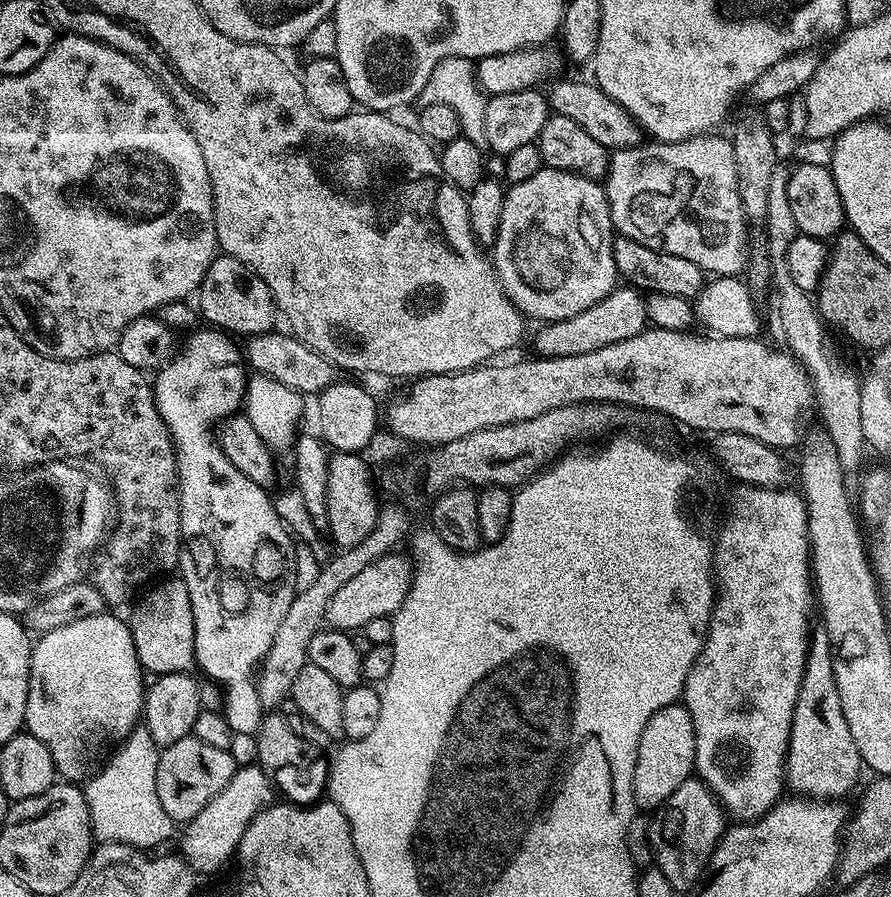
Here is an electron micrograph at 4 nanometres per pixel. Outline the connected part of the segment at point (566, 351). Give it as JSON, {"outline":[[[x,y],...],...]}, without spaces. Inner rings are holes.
{"outline":[[[617,286],[610,294],[606,294],[606,298],[602,298],[602,302],[594,302],[590,310],[574,314],[574,318],[541,323],[532,344],[536,347],[535,355],[540,358],[590,354],[590,350],[602,350],[602,346],[634,338],[634,334],[643,332],[648,323],[648,305],[645,297],[631,286]]]}

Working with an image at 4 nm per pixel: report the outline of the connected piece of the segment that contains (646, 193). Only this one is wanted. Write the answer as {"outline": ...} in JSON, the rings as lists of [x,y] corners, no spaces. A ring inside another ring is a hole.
{"outline":[[[720,134],[707,136],[695,136],[689,140],[679,140],[673,144],[663,142],[644,142],[639,148],[617,148],[611,153],[608,161],[608,174],[606,177],[606,191],[608,193],[608,205],[612,215],[612,227],[619,235],[630,238],[639,244],[645,244],[651,248],[657,248],[659,252],[666,254],[678,254],[678,258],[690,258],[703,268],[705,273],[716,276],[740,276],[743,273],[744,263],[748,260],[748,228],[746,217],[742,210],[742,202],[738,194],[738,170],[734,166],[734,150],[731,139],[724,140]]]}

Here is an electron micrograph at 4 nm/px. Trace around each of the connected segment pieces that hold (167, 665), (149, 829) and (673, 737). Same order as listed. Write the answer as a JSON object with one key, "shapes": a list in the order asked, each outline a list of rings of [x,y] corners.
{"shapes":[[[[174,576],[163,580],[166,581],[159,581],[152,586],[154,588],[150,594],[137,606],[132,620],[130,619],[135,652],[141,667],[149,673],[152,671],[153,675],[189,673],[195,667],[193,639],[196,637],[189,591],[181,577]]],[[[137,726],[119,741],[116,750],[112,757],[109,755],[103,761],[104,769],[102,764],[99,770],[93,771],[82,788],[90,812],[92,835],[106,844],[130,844],[141,850],[155,849],[152,848],[155,844],[171,838],[174,828],[170,814],[166,814],[166,810],[162,810],[162,802],[158,802],[156,779],[161,749],[154,738],[150,738],[148,728]]],[[[683,703],[668,704],[655,712],[650,722],[646,722],[638,742],[632,779],[632,793],[637,809],[655,810],[659,804],[666,802],[666,798],[670,798],[670,794],[674,794],[674,790],[678,790],[678,786],[682,786],[682,782],[690,779],[695,767],[694,726],[690,714]]]]}

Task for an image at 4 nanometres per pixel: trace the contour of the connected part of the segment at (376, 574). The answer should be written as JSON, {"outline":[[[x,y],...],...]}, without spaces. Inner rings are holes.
{"outline":[[[393,550],[378,558],[366,566],[364,570],[359,571],[350,582],[346,582],[333,597],[330,597],[326,620],[331,627],[341,630],[363,630],[366,622],[370,622],[370,618],[391,617],[400,609],[412,585],[414,564],[407,555],[404,555],[405,557],[399,556],[398,553],[399,551]]]}

